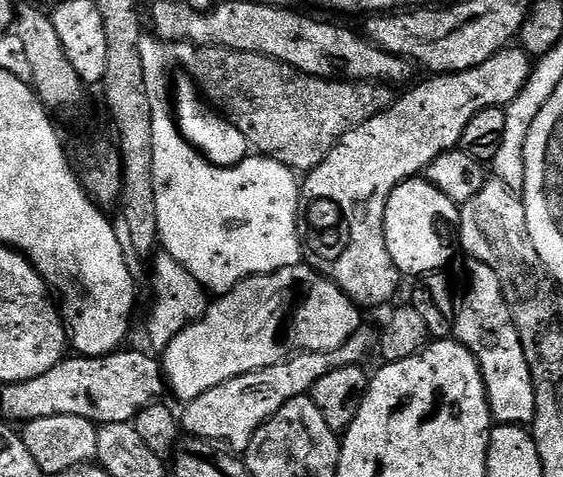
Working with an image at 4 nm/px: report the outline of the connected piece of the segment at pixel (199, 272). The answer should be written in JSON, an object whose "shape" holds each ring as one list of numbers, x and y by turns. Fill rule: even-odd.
{"shape":[[151,32,142,33,139,54,143,61,146,92,151,95,151,143,154,152,155,209,158,213,160,245,179,264,183,264,195,280,210,295,220,296,231,292,244,278,256,274,270,274,291,268,302,261,301,234,297,230,297,210,301,207,301,187,298,175,279,160,264,156,244,158,238,166,214,166,196,150,177,127,172,103,163,93,167,90,167,60,165,50,157,50,159,40]]}

